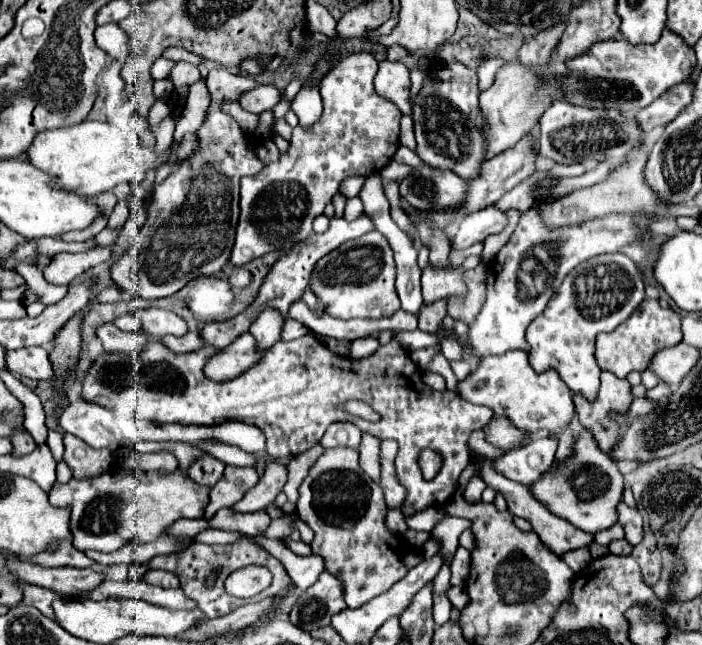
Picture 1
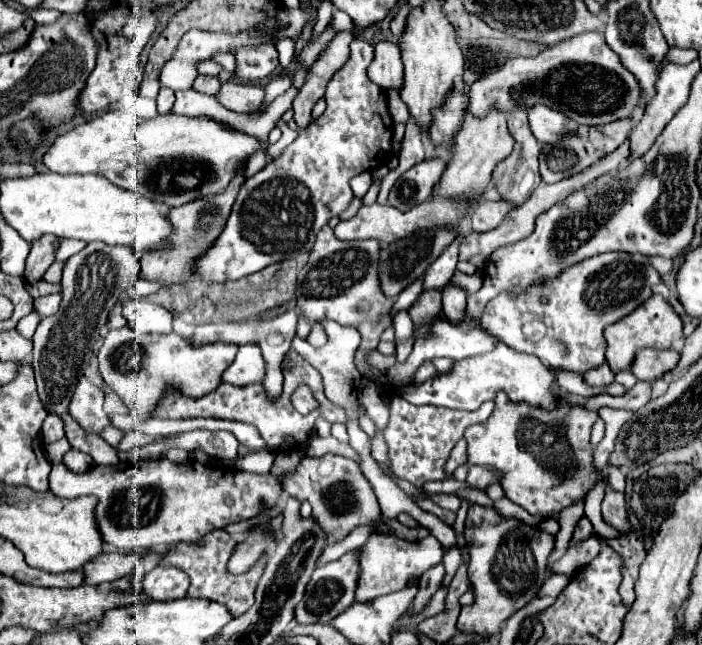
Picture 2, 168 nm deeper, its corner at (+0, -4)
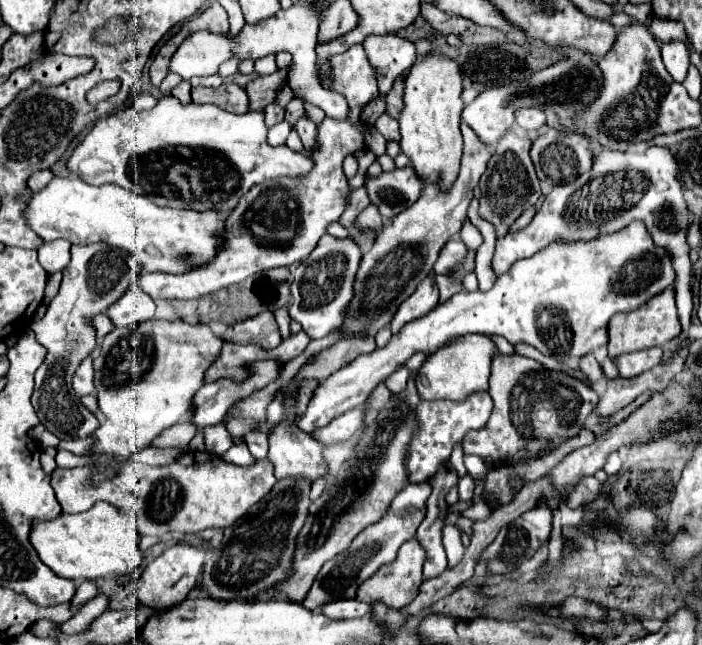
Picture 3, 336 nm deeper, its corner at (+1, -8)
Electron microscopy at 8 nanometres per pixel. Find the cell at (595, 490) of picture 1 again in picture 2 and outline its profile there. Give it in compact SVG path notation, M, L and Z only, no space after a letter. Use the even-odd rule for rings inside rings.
M499 392L495 398L495 410L487 418L487 422L469 426L465 432L469 444L469 464L489 464L503 472L501 486L505 490L505 496L511 502L523 506L529 514L543 518L559 518L565 508L583 502L589 490L605 478L605 474L599 472L593 464L593 446L589 442L595 420L597 412L589 412L583 406L569 406L563 398L559 398L559 404L553 412L547 412L529 404L513 404L503 392Z

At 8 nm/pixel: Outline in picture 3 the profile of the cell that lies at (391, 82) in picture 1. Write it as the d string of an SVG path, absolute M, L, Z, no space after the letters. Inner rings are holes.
M396 34L368 36L364 40L370 62L378 70L378 88L382 94L390 92L394 80L408 70L416 60L416 46Z

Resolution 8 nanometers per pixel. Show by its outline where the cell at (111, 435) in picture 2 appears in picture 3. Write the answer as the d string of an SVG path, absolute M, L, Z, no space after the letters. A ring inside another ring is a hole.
M89 436L86 439L63 440L57 448L70 451L76 455L83 455L92 450L92 444L94 444L94 437Z

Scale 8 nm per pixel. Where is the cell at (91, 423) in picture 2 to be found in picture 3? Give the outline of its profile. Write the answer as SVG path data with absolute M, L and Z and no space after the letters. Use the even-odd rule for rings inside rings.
M88 356L86 360L82 360L82 364L78 366L78 372L72 378L72 386L76 390L78 396L84 394L96 394L94 390L94 370L92 370L92 356Z

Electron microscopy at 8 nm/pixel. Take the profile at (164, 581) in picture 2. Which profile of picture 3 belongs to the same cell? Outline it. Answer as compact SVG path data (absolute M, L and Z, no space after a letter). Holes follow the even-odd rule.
M182 542L166 548L162 552L162 556L158 556L142 572L142 576L138 580L138 586L136 586L138 600L144 606L164 606L164 608L180 604L182 600L186 600L186 596L190 594L190 590L196 586L196 580L198 580L200 568L204 564L206 552L208 552L206 548L192 546L192 544L182 544Z

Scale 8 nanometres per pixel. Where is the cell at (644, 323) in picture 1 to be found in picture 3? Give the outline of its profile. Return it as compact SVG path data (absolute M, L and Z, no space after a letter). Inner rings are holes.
M666 288L664 292L660 292L658 296L654 296L654 300L648 300L646 304L642 304L642 308L634 310L634 312L622 312L622 314L614 314L614 318L610 320L610 328L608 328L608 354L610 358L626 354L626 352L636 352L636 350L646 350L652 346L664 346L668 344L672 338L676 338L680 334L680 320L678 320L678 312L676 312L676 302L674 302L674 288Z

